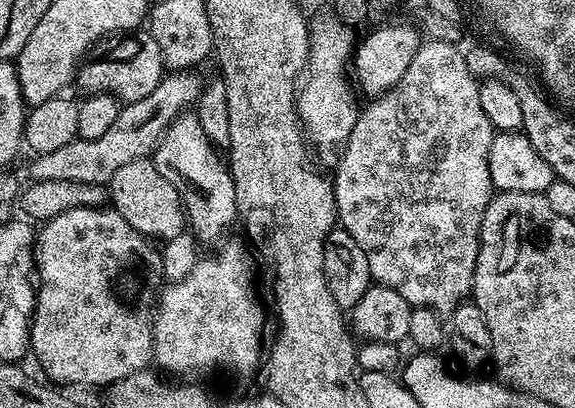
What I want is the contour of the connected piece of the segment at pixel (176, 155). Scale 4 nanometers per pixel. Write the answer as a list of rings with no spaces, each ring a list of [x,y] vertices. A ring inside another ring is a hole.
[[[185,112],[168,125],[168,131],[156,145],[154,161],[158,172],[166,176],[178,188],[180,198],[184,202],[186,222],[196,233],[200,242],[216,244],[225,237],[228,225],[237,221],[236,185],[232,172],[221,151],[213,146],[212,141],[198,124],[195,113]]]

